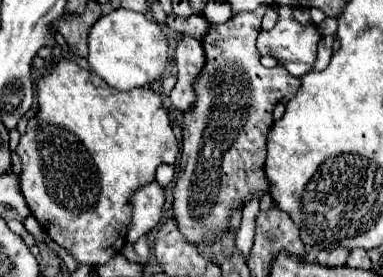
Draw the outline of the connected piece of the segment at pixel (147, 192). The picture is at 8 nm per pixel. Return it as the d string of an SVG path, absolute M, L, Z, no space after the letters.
M154 181L150 185L140 187L132 195L132 221L128 227L128 241L134 243L140 235L152 231L160 217L164 207L164 189Z

